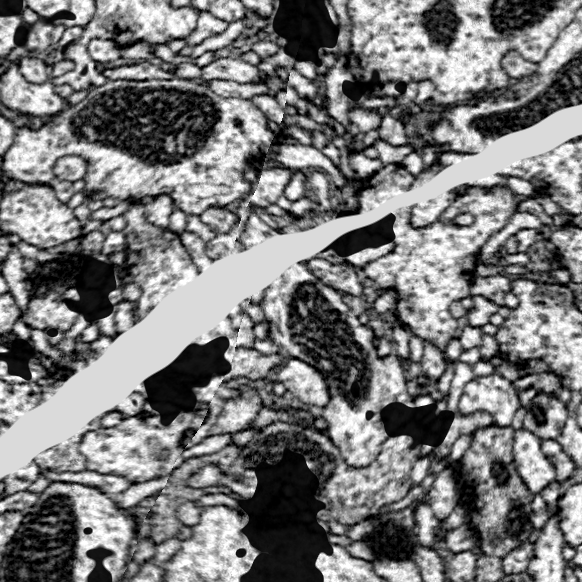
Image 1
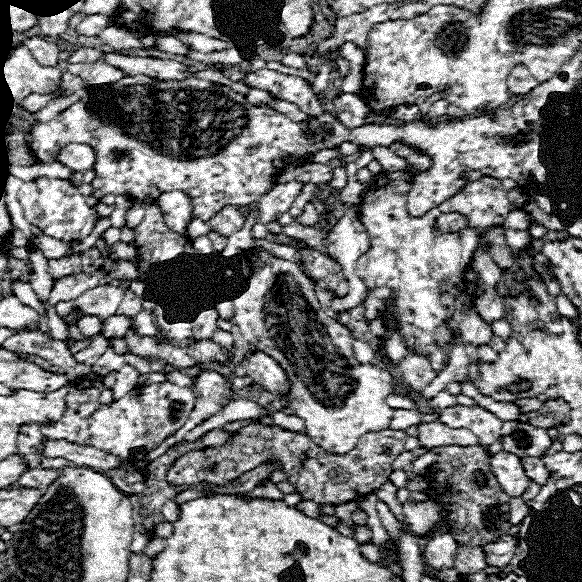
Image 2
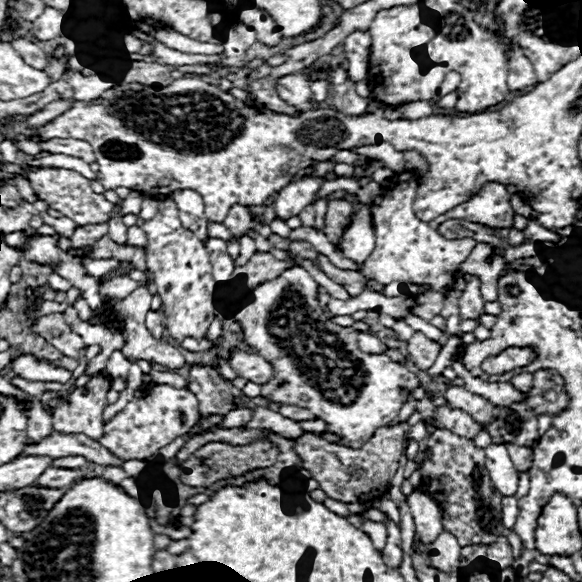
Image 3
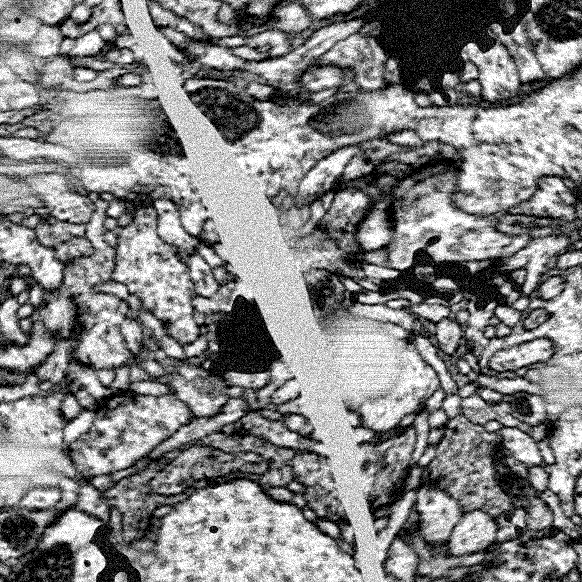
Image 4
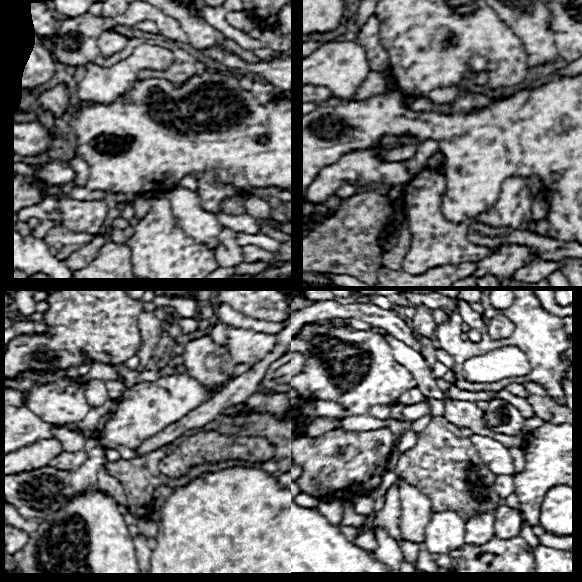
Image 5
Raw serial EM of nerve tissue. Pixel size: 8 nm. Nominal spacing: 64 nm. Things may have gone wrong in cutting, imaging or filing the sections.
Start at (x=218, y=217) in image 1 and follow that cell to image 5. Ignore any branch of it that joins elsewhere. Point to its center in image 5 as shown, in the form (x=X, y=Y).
(x=235, y=205)

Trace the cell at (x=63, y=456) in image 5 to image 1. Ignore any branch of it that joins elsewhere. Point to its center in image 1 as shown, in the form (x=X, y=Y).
(x=22, y=501)

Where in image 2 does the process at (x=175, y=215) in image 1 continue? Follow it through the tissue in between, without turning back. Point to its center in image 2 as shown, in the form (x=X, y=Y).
(x=196, y=230)

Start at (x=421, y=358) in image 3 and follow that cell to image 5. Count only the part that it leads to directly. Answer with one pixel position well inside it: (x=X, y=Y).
(x=424, y=325)

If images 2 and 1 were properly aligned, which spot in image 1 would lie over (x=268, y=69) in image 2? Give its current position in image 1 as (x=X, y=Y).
(x=235, y=59)

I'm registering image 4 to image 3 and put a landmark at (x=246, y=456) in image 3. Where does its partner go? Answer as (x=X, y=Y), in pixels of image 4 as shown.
(x=230, y=465)

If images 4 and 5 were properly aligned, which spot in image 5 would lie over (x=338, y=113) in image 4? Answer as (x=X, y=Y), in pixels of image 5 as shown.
(x=328, y=123)

